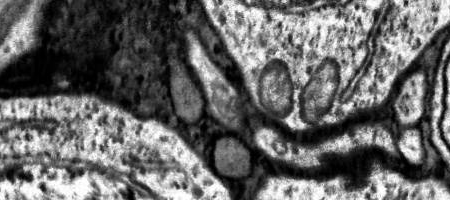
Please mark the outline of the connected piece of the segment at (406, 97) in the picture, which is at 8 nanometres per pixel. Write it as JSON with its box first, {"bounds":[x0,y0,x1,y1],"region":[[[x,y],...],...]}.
{"bounds":[393,66,427,126],"region":[[[423,66],[411,70],[399,84],[393,98],[395,122],[403,126],[419,126],[427,102],[427,72]]]}

